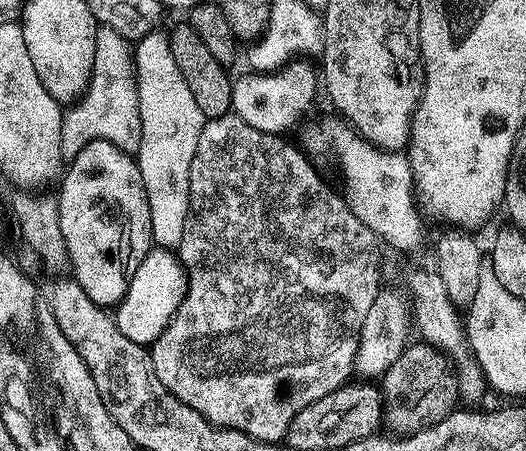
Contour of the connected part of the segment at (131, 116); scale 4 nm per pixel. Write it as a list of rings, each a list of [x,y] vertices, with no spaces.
[[[98,26],[95,33],[95,65],[91,69],[91,81],[84,95],[61,117],[59,149],[62,160],[72,161],[79,157],[81,150],[96,139],[111,141],[111,145],[130,153],[136,153],[141,140],[139,93],[131,43],[115,33],[115,29],[103,26]]]

